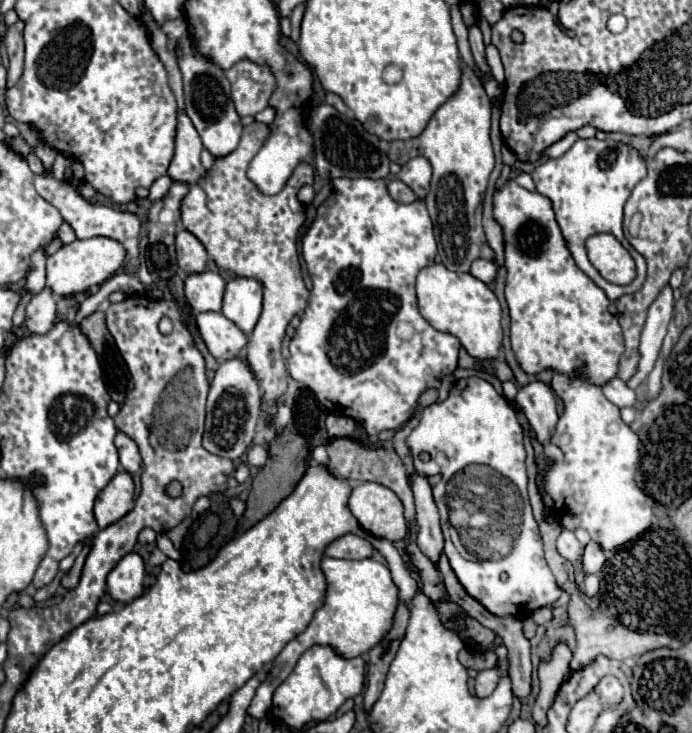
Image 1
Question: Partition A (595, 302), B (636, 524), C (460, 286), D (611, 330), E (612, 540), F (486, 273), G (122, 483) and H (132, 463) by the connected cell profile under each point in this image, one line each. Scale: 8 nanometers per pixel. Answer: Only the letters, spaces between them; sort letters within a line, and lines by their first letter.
A D
B E
C
F
G
H

